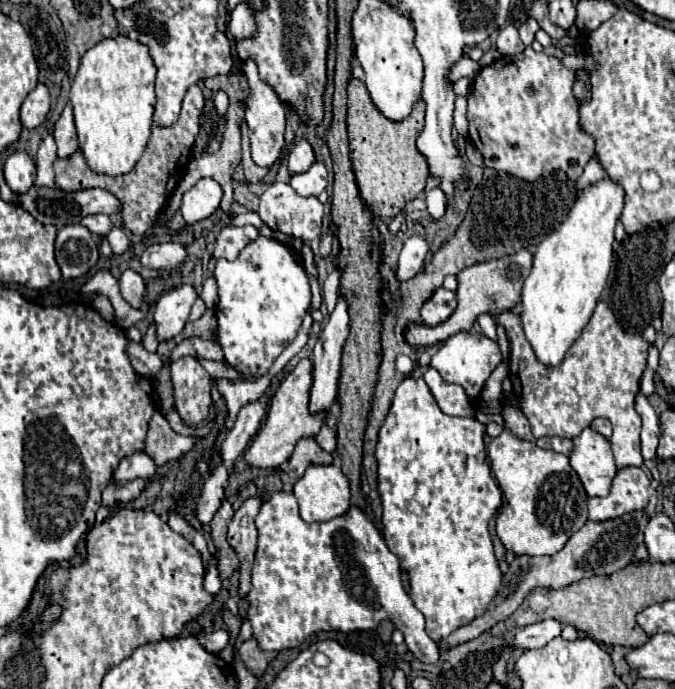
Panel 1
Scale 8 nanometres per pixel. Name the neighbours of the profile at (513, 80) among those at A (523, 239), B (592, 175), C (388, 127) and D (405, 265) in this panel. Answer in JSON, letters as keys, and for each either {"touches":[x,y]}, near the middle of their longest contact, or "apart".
{"A":{"touches":[531,181]},"B":{"touches":[584,168]},"C":"apart","D":"apart"}

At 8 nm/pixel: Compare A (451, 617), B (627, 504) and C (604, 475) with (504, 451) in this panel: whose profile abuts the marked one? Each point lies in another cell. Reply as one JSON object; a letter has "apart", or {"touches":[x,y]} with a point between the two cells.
{"A":{"touches":[495,480]},"B":{"touches":[587,508]},"C":{"touches":[578,477]}}

